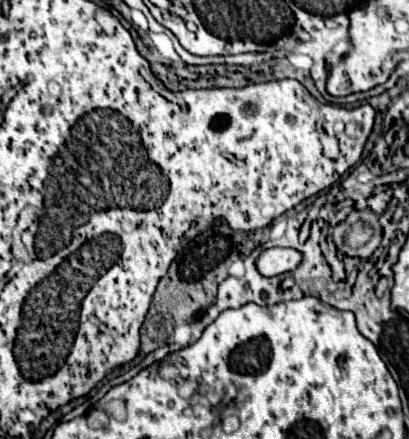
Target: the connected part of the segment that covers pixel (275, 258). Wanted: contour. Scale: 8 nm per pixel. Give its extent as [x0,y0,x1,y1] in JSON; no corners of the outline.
[256,247,302,277]

